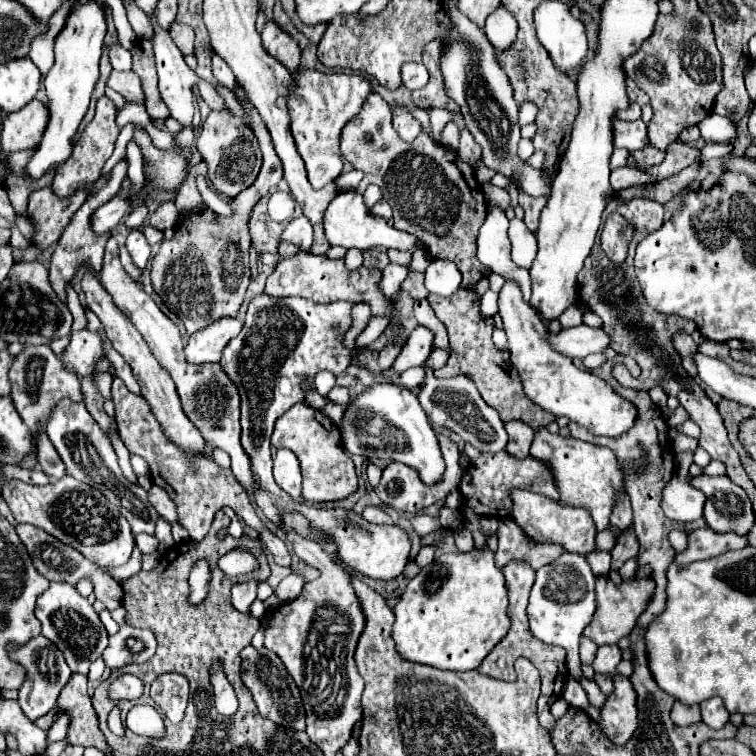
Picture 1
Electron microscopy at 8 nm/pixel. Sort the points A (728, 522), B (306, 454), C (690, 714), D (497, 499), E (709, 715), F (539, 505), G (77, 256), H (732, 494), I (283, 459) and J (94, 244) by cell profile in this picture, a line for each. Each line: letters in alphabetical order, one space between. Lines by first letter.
A H
B
C
D
E
F
G J
I

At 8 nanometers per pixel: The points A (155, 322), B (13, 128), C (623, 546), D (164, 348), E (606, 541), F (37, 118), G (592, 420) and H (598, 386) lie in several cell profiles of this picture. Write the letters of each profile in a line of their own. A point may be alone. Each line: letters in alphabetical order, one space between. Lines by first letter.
A D
B F
C
E
G H

